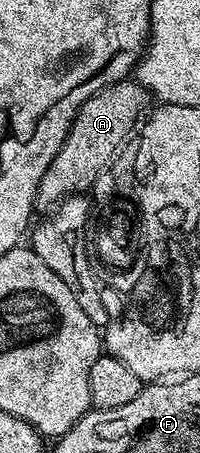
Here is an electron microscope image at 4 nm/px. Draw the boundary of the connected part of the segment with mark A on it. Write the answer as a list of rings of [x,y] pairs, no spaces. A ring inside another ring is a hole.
[[[137,80],[115,82],[85,100],[77,116],[71,121],[65,144],[61,144],[61,152],[53,156],[53,164],[49,164],[49,168],[45,168],[45,176],[41,176],[41,184],[35,197],[36,207],[47,212],[72,194],[90,191],[103,171],[115,161],[120,147],[136,133],[148,109],[147,102],[149,103],[148,92]]]

